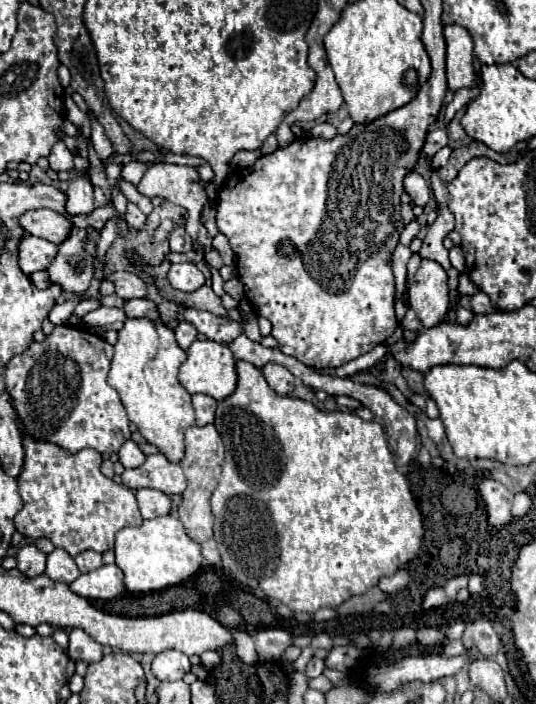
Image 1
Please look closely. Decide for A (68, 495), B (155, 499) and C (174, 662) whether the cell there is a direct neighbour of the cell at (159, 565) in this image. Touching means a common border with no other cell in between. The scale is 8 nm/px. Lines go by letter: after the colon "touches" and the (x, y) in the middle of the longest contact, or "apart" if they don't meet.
A: touches (124, 528)
B: touches (156, 517)
C: apart

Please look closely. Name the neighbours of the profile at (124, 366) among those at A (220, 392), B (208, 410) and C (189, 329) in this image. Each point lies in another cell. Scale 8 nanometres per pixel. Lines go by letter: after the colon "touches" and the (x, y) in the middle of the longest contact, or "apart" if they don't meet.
A: touches (178, 373)
B: touches (193, 409)
C: touches (176, 341)

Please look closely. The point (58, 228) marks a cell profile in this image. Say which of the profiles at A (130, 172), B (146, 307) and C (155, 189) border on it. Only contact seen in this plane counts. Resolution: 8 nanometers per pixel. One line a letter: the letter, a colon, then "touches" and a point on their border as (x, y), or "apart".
A: apart
B: apart
C: apart

